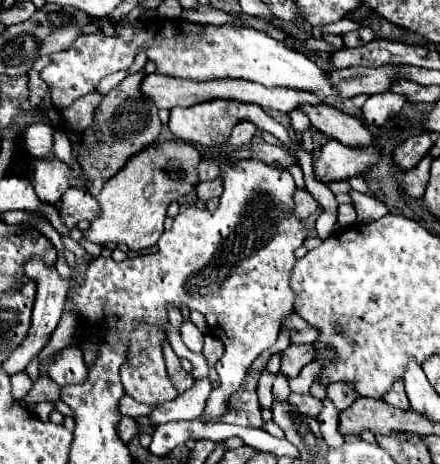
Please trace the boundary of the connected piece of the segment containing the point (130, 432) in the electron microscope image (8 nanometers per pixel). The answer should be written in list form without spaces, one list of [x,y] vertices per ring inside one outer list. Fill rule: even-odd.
[[[124,417],[124,421],[118,425],[118,431],[120,431],[120,435],[122,435],[122,439],[124,439],[126,443],[140,433],[138,429],[140,429],[140,427],[138,427],[136,419],[132,419],[132,417]]]

